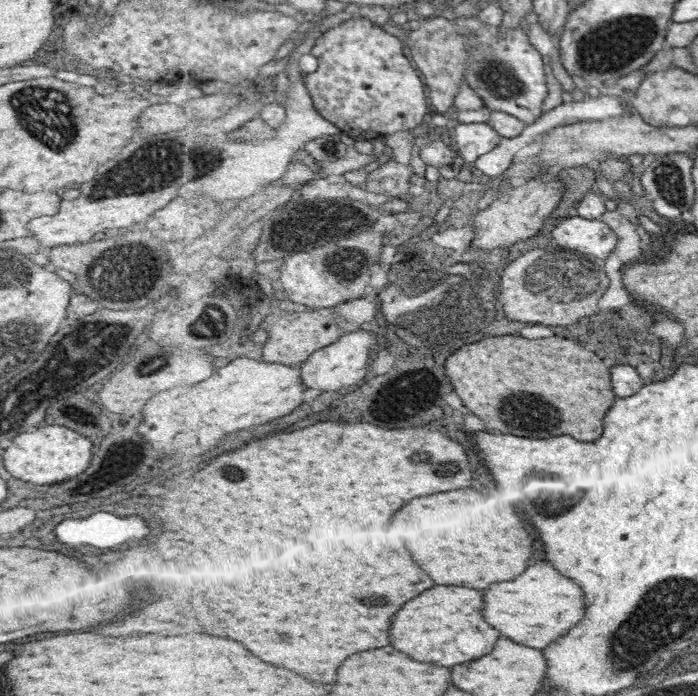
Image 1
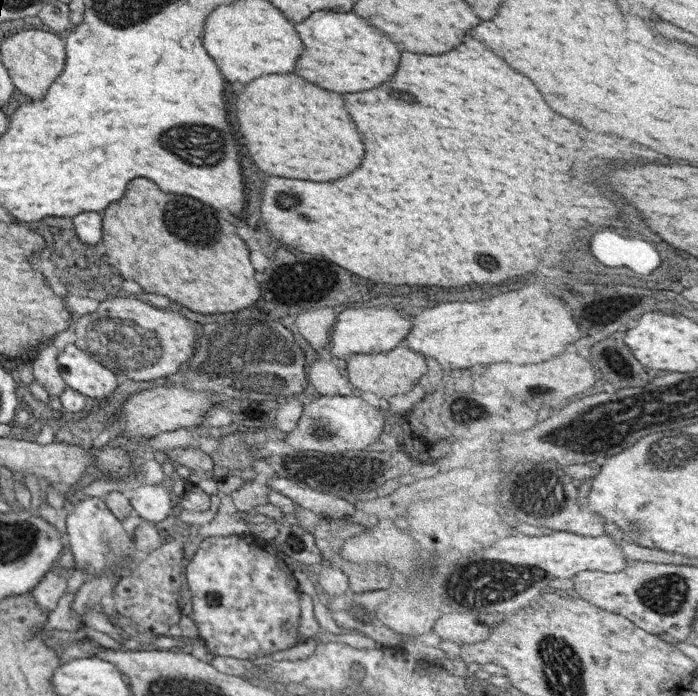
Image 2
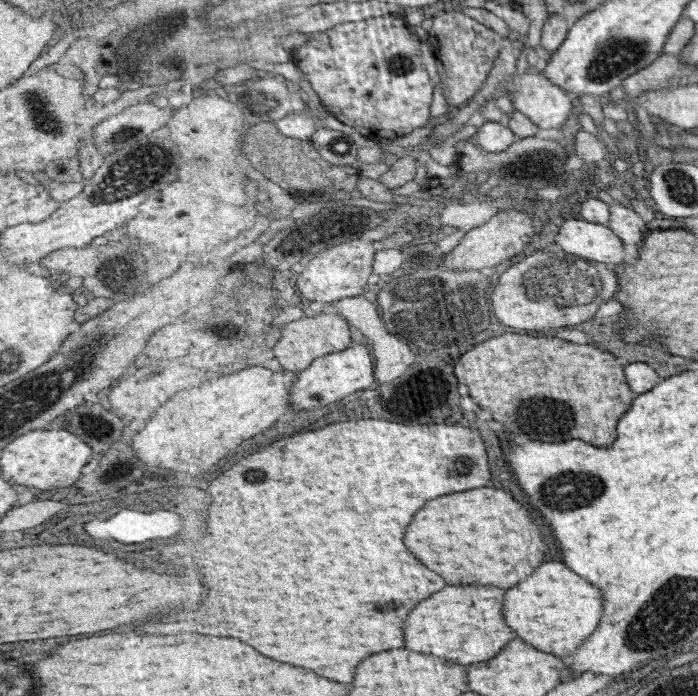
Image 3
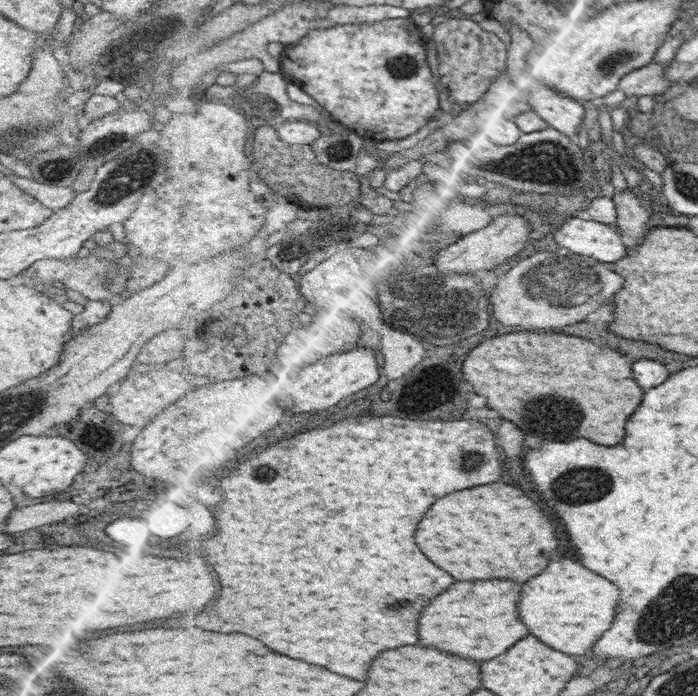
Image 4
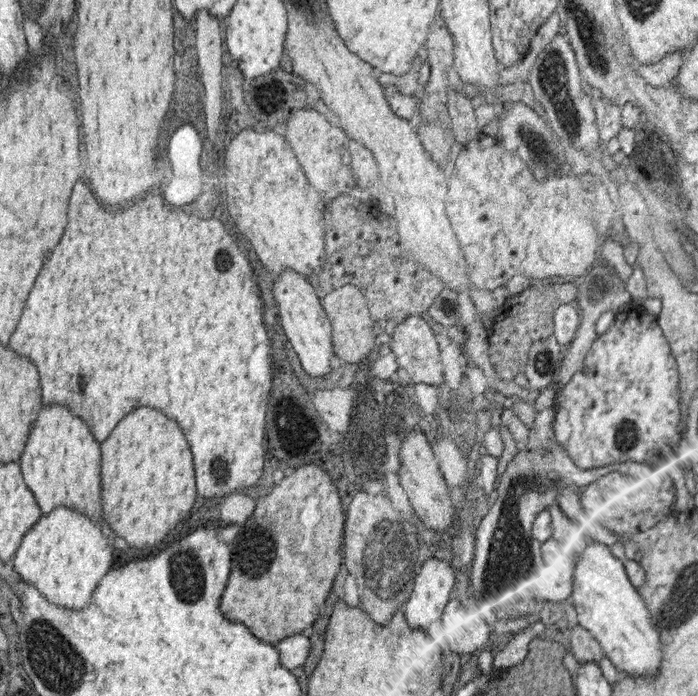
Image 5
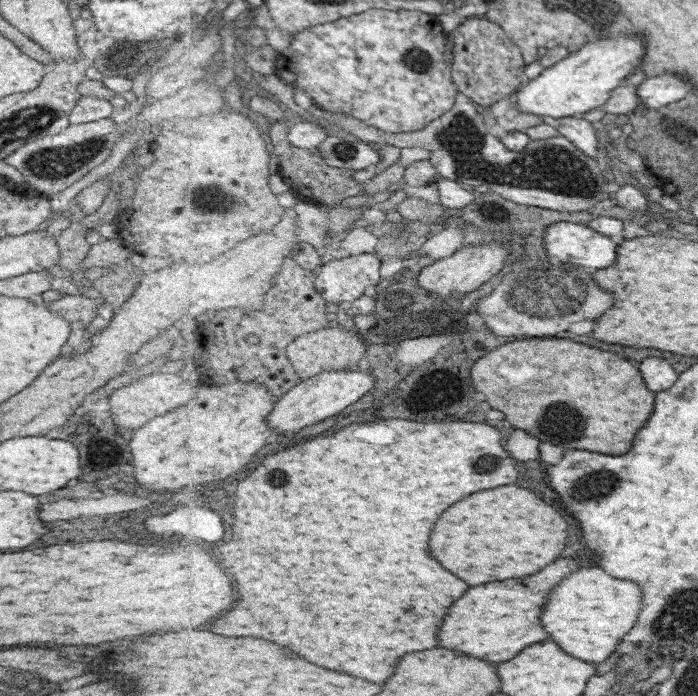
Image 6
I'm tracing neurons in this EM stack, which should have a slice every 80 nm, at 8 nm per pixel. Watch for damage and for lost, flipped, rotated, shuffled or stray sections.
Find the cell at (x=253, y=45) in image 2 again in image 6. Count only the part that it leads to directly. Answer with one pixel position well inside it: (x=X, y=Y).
(x=592, y=612)

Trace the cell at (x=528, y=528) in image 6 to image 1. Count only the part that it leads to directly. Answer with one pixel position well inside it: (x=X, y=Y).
(x=469, y=536)

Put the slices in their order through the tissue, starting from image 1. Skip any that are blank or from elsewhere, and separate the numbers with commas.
1, 2, 3, 4, 5, 6

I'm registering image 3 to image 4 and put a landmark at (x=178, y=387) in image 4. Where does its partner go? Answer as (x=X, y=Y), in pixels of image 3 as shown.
(x=181, y=383)

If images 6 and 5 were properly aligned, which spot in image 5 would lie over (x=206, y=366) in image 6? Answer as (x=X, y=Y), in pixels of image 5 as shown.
(x=339, y=207)

